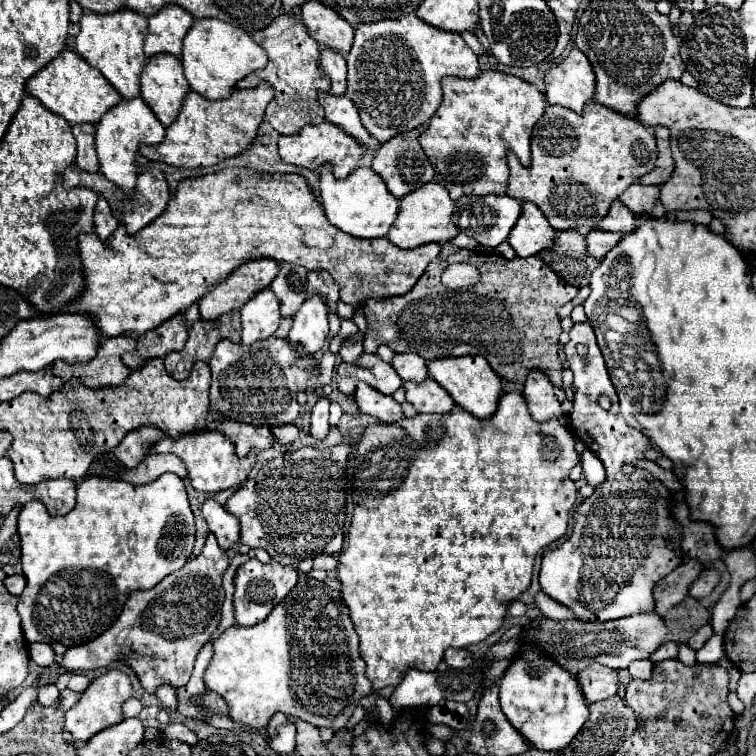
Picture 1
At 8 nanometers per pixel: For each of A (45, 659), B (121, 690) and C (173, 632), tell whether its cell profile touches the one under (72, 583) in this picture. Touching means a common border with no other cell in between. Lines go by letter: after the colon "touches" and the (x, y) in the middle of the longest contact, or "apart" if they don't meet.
A: touches (39, 641)
B: apart
C: touches (125, 602)

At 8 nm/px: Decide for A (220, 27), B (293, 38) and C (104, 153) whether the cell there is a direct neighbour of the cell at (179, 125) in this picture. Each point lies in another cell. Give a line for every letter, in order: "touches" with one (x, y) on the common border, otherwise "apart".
A: touches (209, 98)
B: touches (255, 86)
C: touches (152, 144)

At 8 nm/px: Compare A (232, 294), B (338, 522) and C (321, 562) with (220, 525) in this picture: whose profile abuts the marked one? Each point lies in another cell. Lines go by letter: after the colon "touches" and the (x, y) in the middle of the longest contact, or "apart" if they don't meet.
A: apart
B: touches (237, 519)
C: apart

